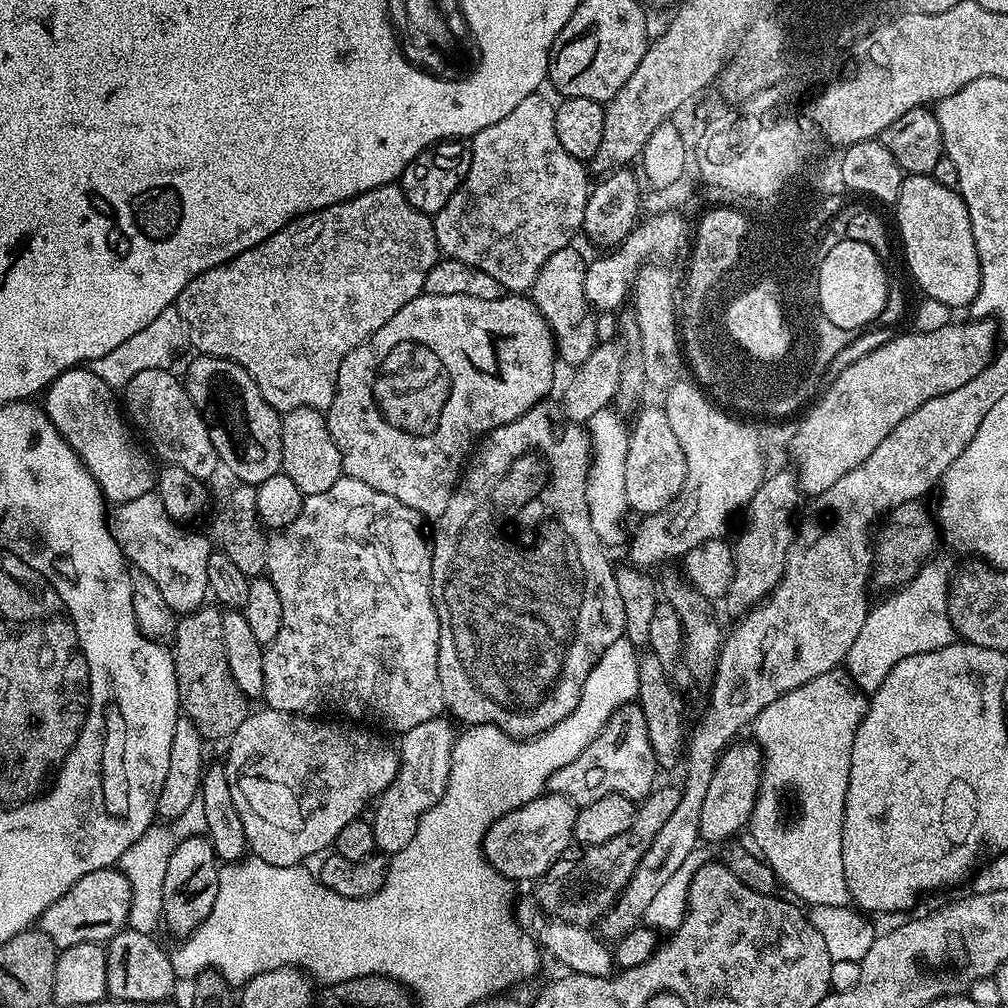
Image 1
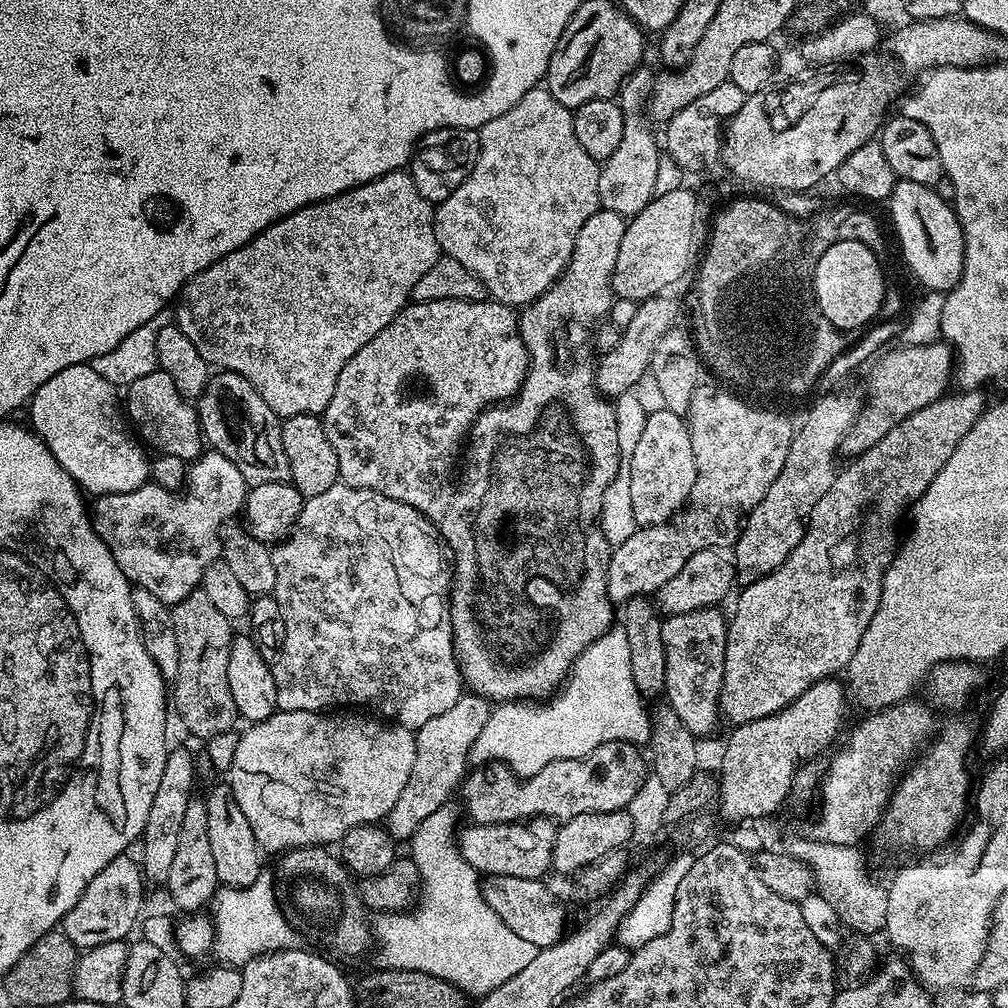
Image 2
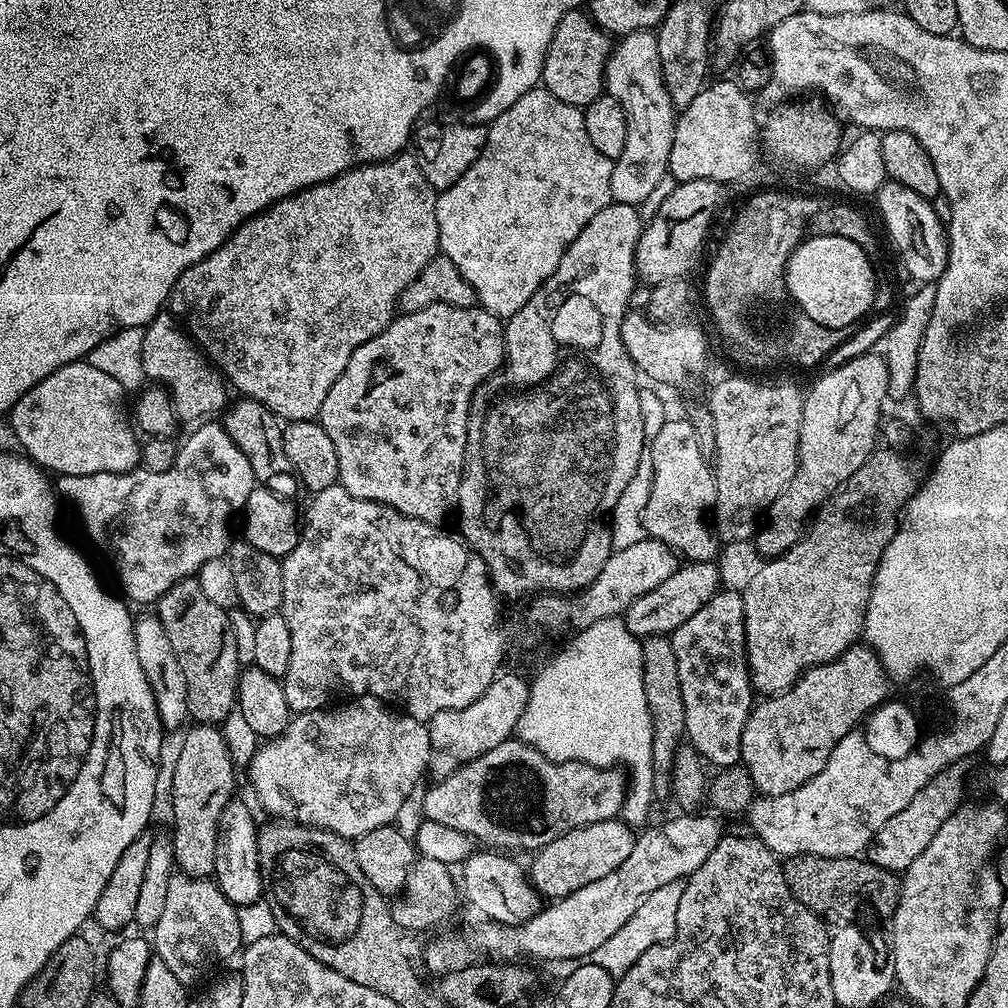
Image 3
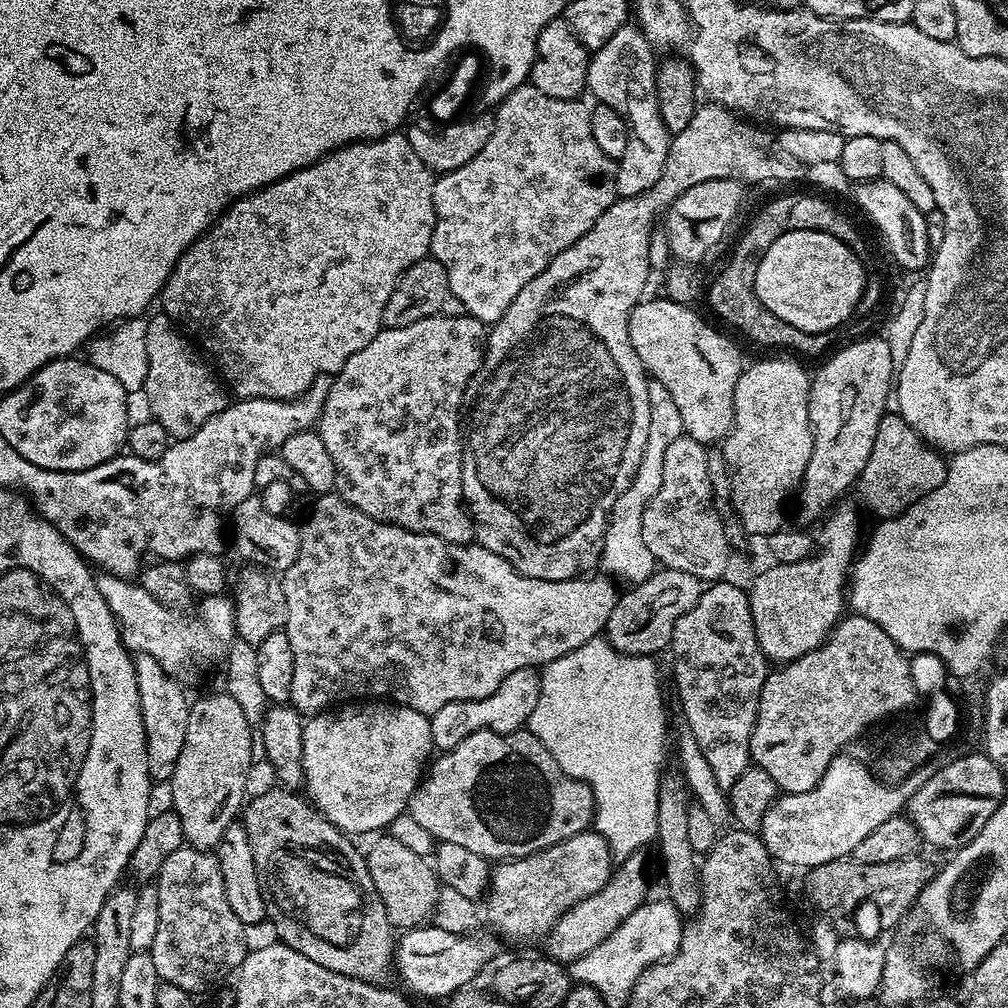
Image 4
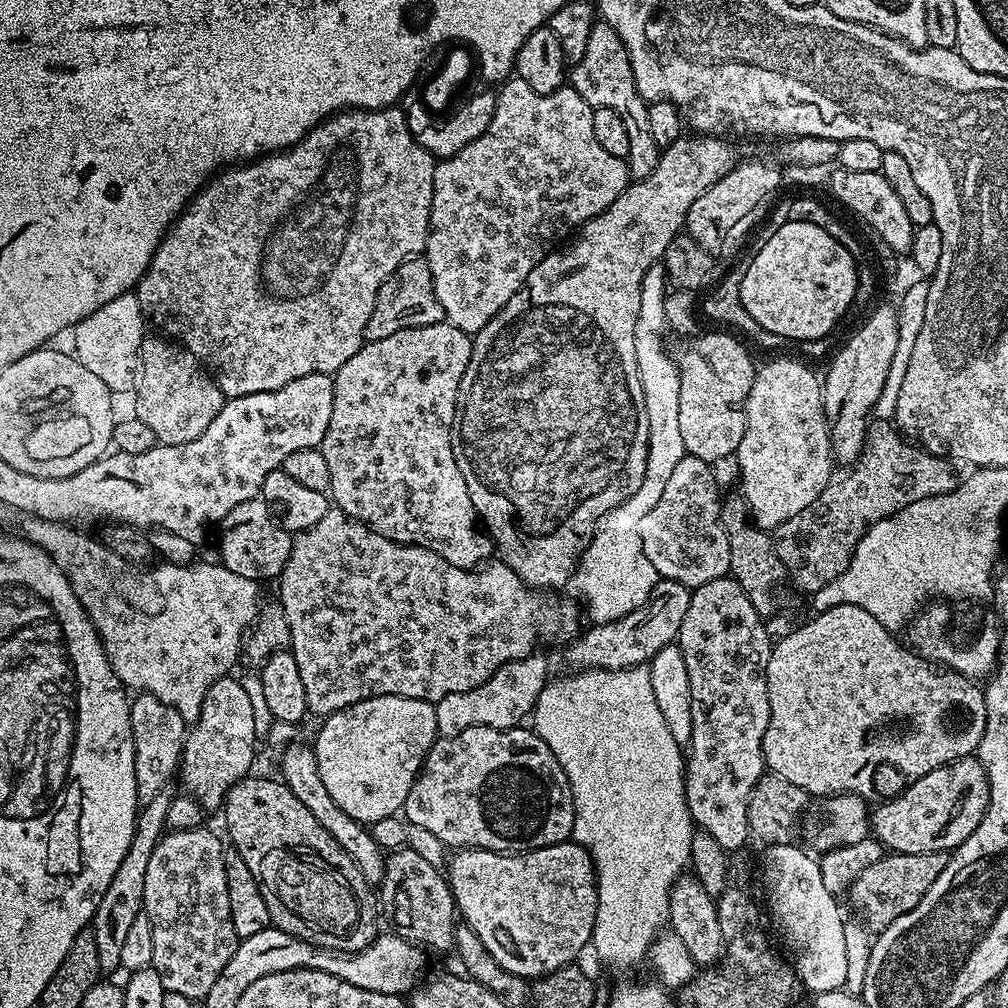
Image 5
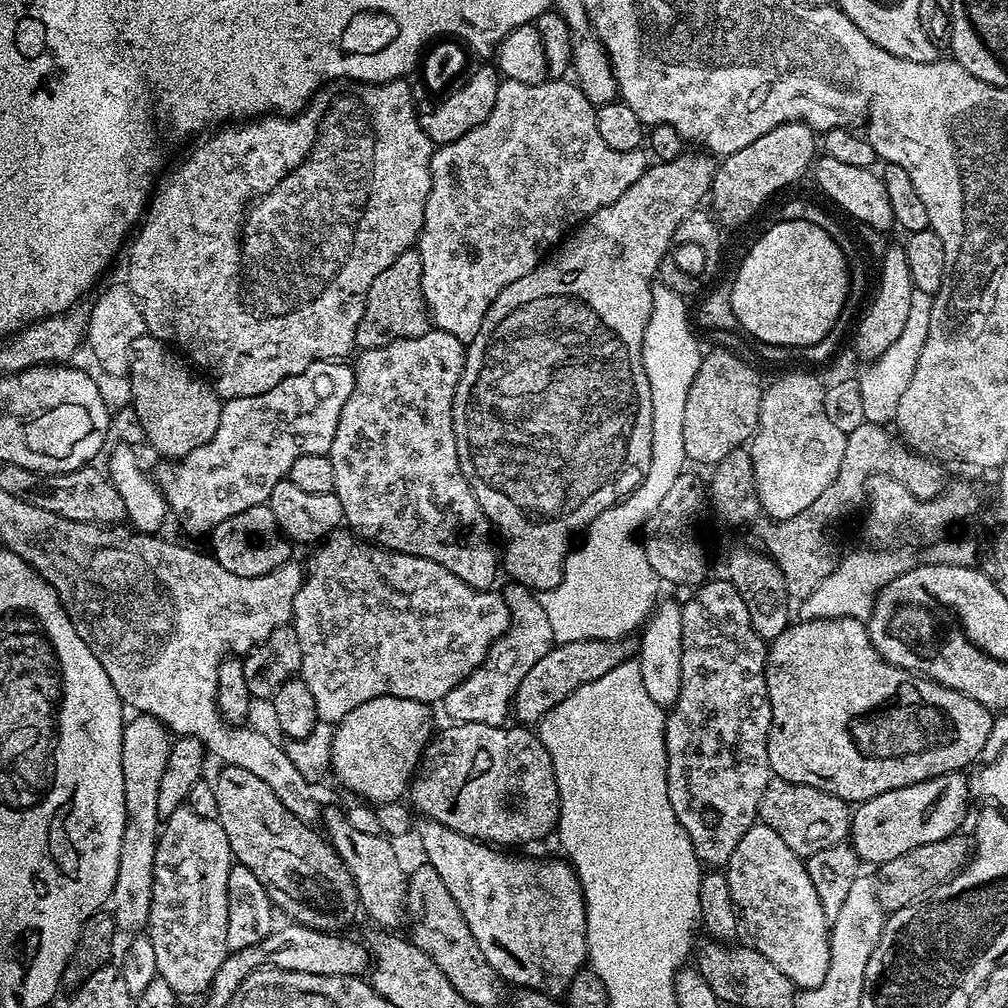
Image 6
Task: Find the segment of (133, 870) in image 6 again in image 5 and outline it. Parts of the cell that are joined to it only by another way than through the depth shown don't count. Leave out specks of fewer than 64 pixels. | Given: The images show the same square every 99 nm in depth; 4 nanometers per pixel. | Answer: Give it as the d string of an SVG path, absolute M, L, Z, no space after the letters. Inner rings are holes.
M139 693L133 699L131 706L133 731L137 751L139 751L136 762L137 788L140 800L144 805L149 804L153 798L163 793L167 789L166 784L168 782L170 784L177 775L178 758L181 756L187 728L186 718L182 716L183 711L159 695L156 696L152 694L140 695Z

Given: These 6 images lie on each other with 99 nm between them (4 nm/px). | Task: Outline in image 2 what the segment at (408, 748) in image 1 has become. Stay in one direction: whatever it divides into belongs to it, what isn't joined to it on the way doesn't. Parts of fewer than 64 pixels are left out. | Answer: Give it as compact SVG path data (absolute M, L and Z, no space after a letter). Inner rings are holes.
M464 694L457 704L446 710L446 714L438 714L438 718L430 718L426 726L415 729L414 770L410 770L406 787L386 817L386 827L393 840L411 841L418 826L422 826L422 822L426 822L426 818L430 818L434 810L445 807L451 801L448 799L451 798L452 791L461 787L469 771L474 738L482 734L482 726L486 726L489 711L489 701L484 697Z

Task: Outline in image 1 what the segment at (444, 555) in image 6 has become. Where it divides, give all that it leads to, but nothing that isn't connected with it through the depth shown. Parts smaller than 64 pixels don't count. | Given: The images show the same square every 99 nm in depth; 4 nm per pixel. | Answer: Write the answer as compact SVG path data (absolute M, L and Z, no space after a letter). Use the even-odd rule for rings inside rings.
M421 294L414 297L406 302L406 306L402 306L402 310L398 310L398 314L394 314L394 318L390 318L390 322L386 322L386 326L378 326L378 330L374 330L370 338L350 350L338 370L334 402L326 410L326 419L330 434L338 446L338 454L342 454L344 475L358 482L366 482L366 486L374 486L374 490L382 490L382 494L390 494L390 498L398 498L398 502L410 506L410 510L419 512L421 517L440 516L442 510L446 510L446 502L450 502L452 491L456 489L462 469L477 441L493 428L522 418L522 414L541 403L545 399L544 395L552 388L556 366L558 367L556 339L543 314L527 295L505 294L499 300L466 298L466 294Z

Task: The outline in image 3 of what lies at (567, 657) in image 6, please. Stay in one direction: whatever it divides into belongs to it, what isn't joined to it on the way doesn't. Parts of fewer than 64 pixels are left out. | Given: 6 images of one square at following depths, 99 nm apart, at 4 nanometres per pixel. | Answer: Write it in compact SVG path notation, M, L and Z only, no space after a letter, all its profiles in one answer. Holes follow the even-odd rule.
M713 561L684 562L677 567L674 574L670 574L670 578L666 578L666 582L654 586L650 594L642 594L642 598L634 601L622 618L630 634L637 638L668 636L675 628L682 626L686 618L692 617L697 610L702 610L702 606L706 606L706 602L710 602L710 598L714 598L721 588L720 570Z

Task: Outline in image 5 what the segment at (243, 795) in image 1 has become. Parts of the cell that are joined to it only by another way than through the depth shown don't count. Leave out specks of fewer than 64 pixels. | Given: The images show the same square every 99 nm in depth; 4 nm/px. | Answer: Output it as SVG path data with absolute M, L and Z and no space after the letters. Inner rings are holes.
M375 696L330 713L323 717L321 724L324 725L317 730L314 739L318 770L330 798L338 802L339 809L365 826L378 822L378 818L397 815L404 807L406 794L410 794L410 786L414 786L416 776L424 767L428 751L438 738L435 703L401 696Z

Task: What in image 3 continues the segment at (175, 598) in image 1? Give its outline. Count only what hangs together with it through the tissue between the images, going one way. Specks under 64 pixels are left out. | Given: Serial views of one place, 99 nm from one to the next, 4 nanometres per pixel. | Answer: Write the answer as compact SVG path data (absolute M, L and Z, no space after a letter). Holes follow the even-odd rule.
M204 422L193 428L196 429L189 434L188 441L177 447L174 466L170 466L170 470L162 470L162 474L137 466L131 472L60 476L55 481L57 493L63 499L65 496L72 500L76 507L85 534L112 563L124 587L123 595L129 601L155 605L175 583L195 577L206 562L223 557L230 543L228 523L235 512L237 515L243 509L246 498L250 498L253 488L257 487L258 481L254 470L250 470L247 454L230 438L223 423Z

